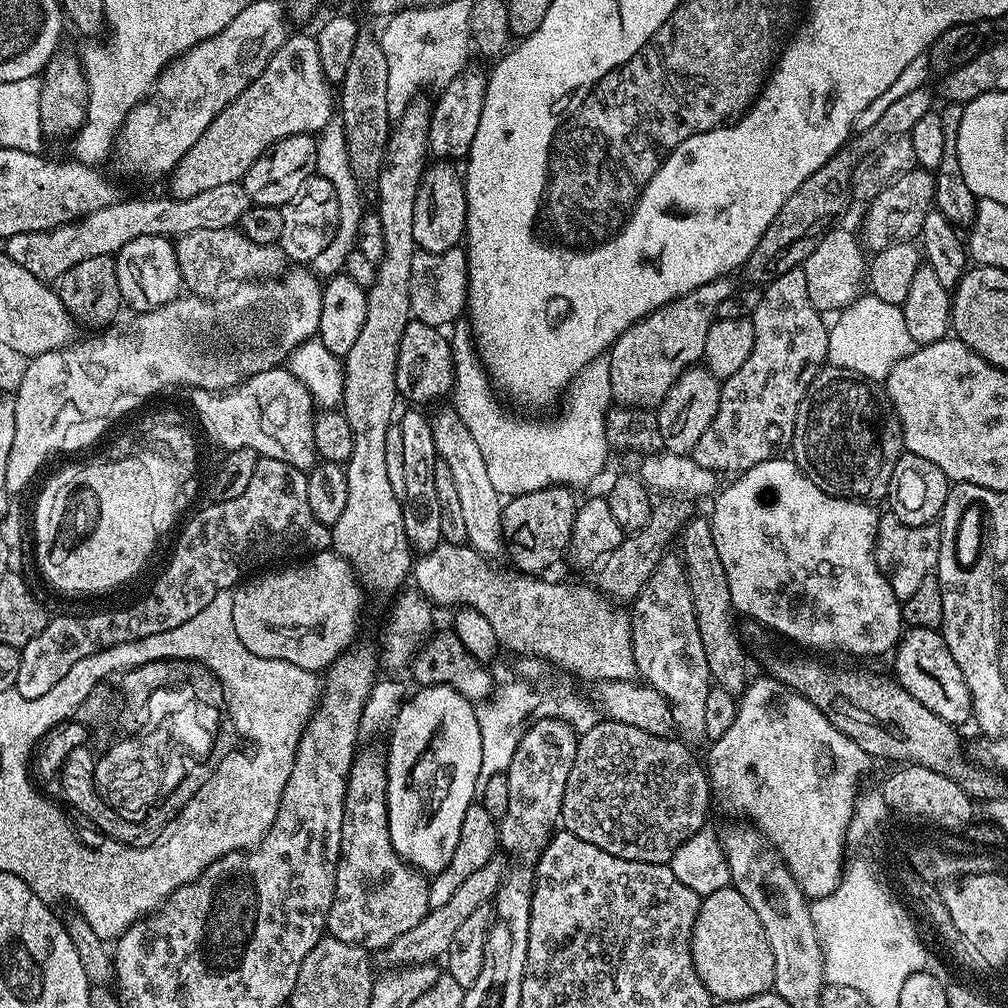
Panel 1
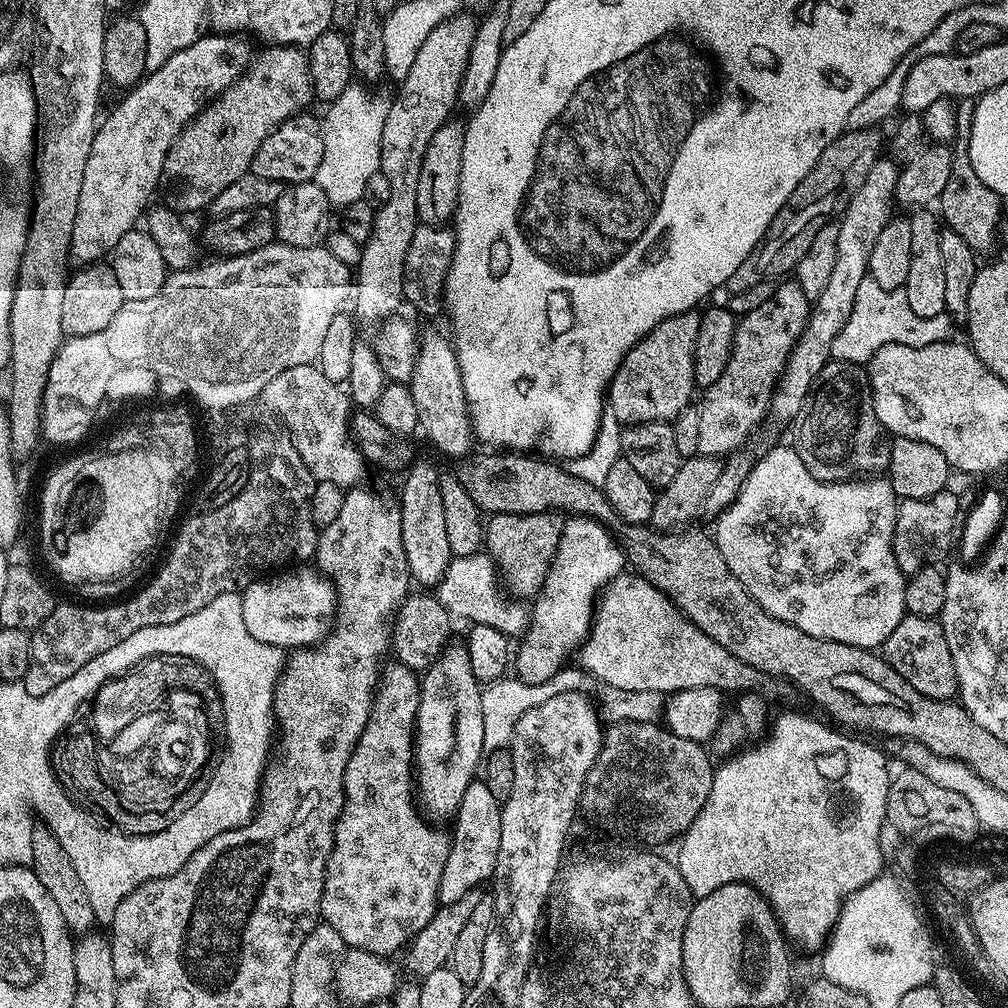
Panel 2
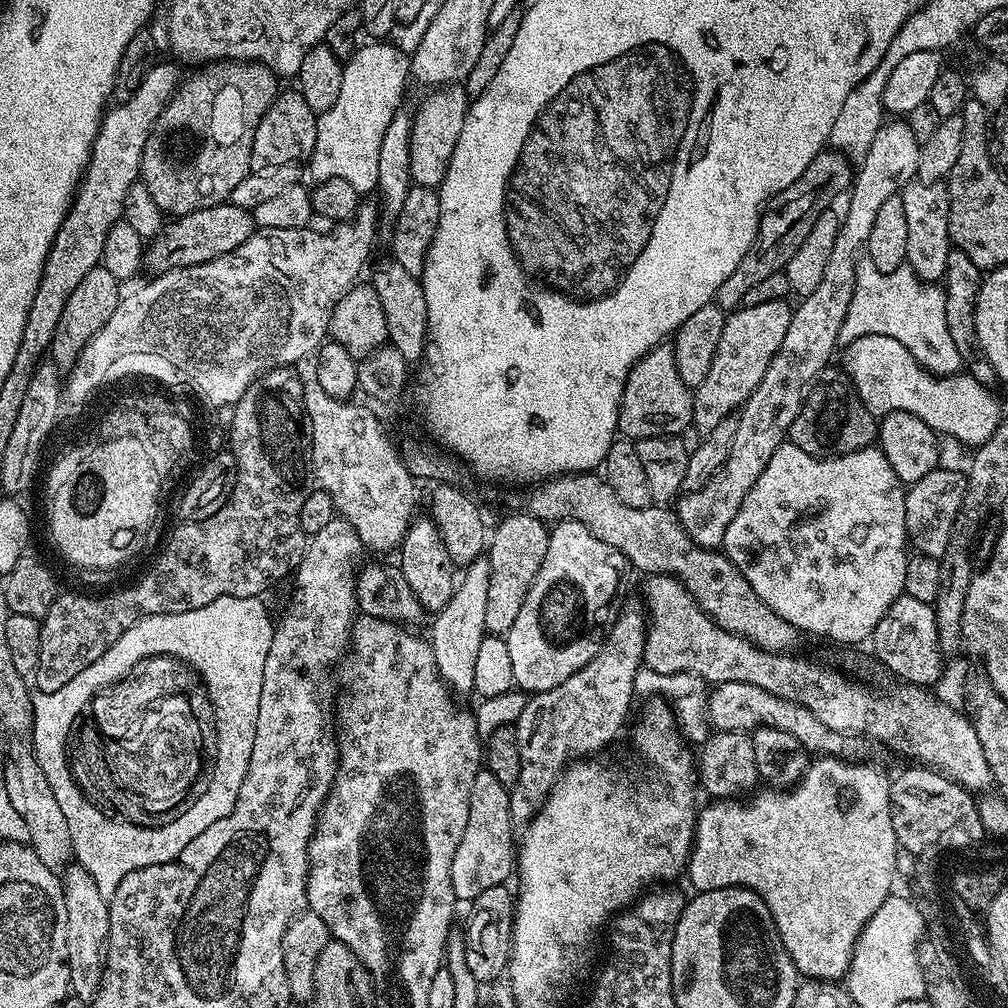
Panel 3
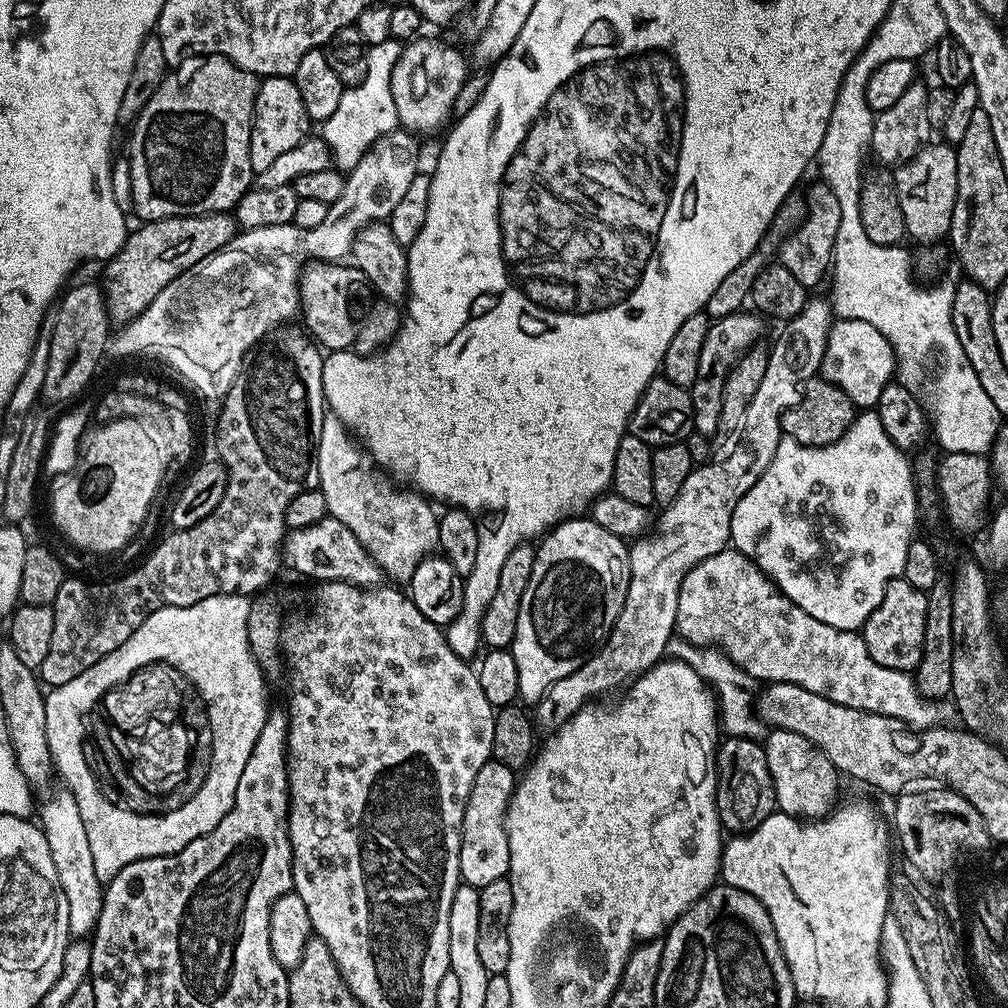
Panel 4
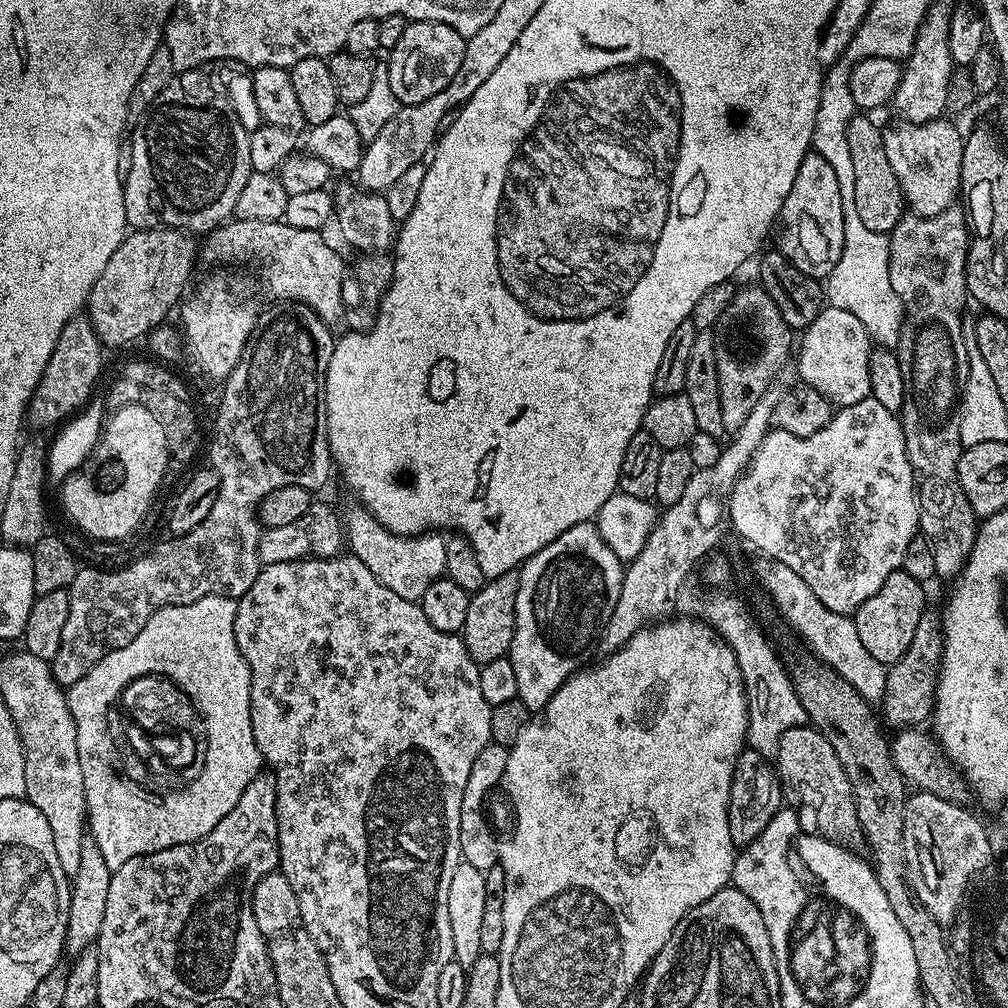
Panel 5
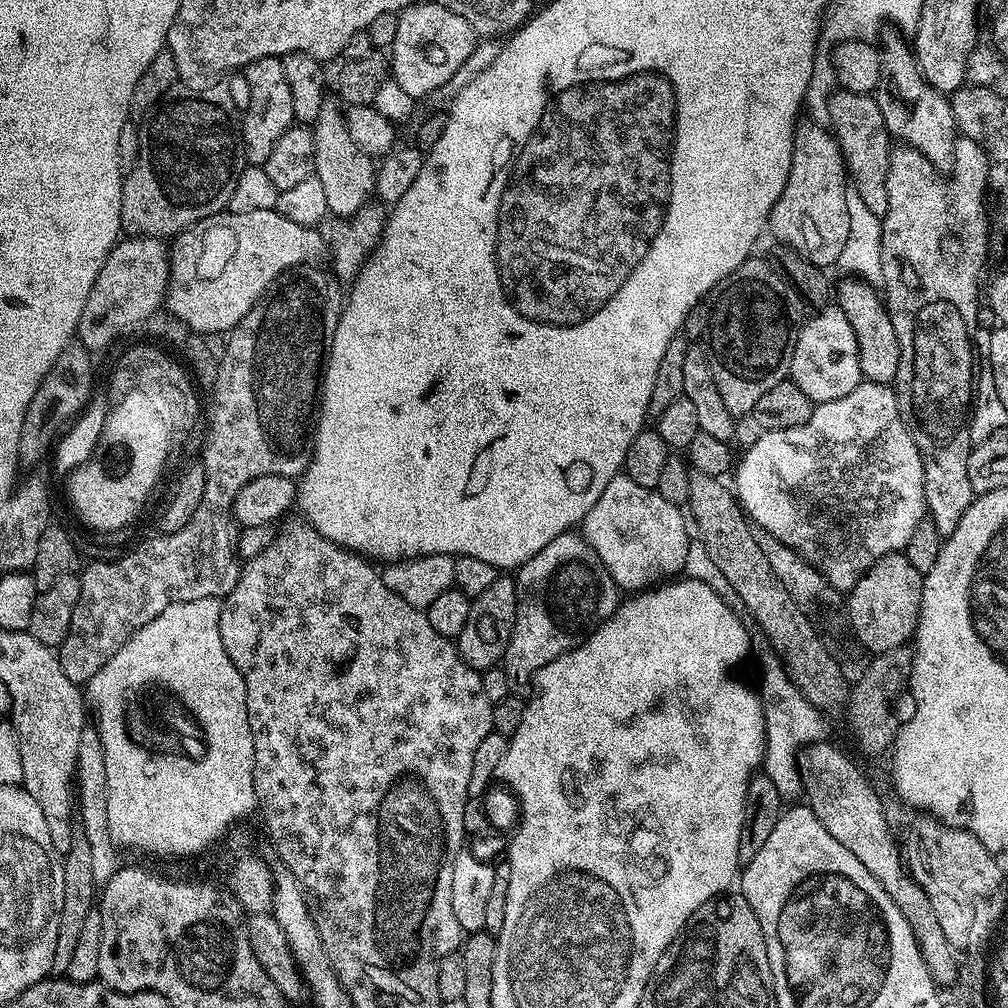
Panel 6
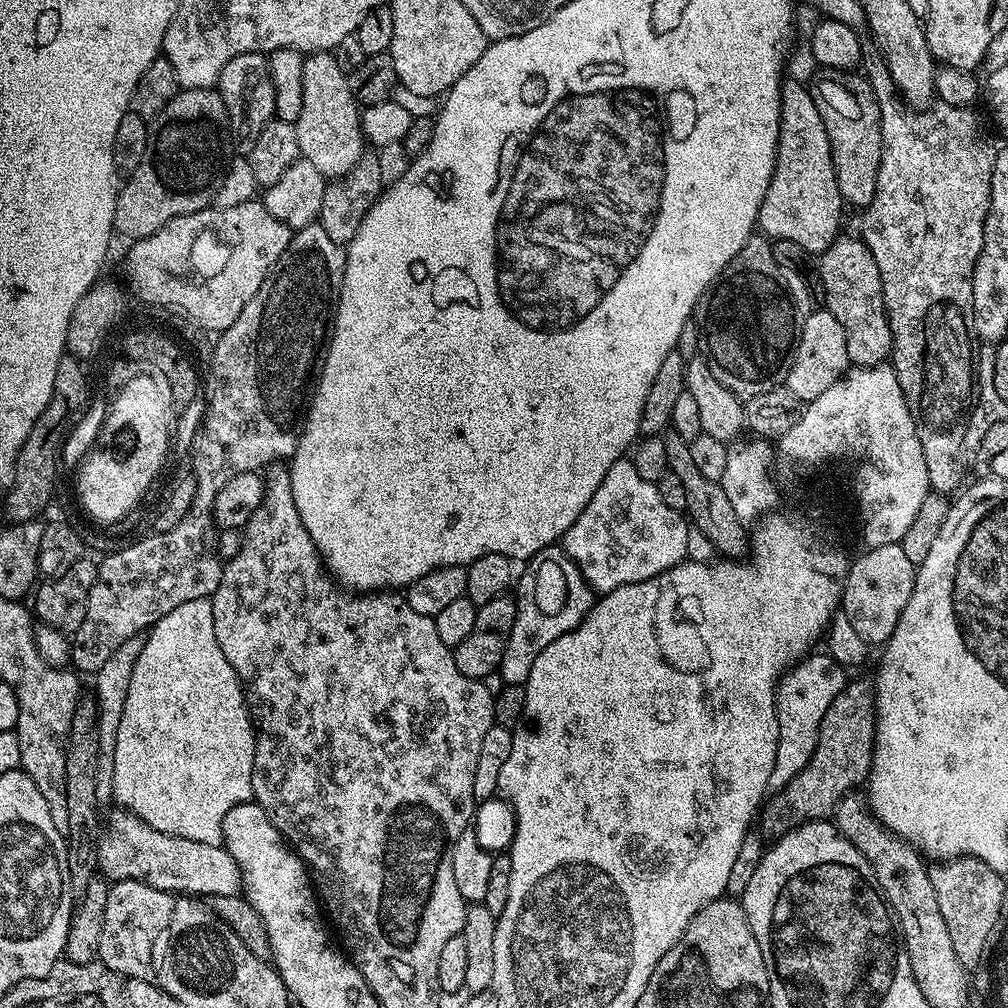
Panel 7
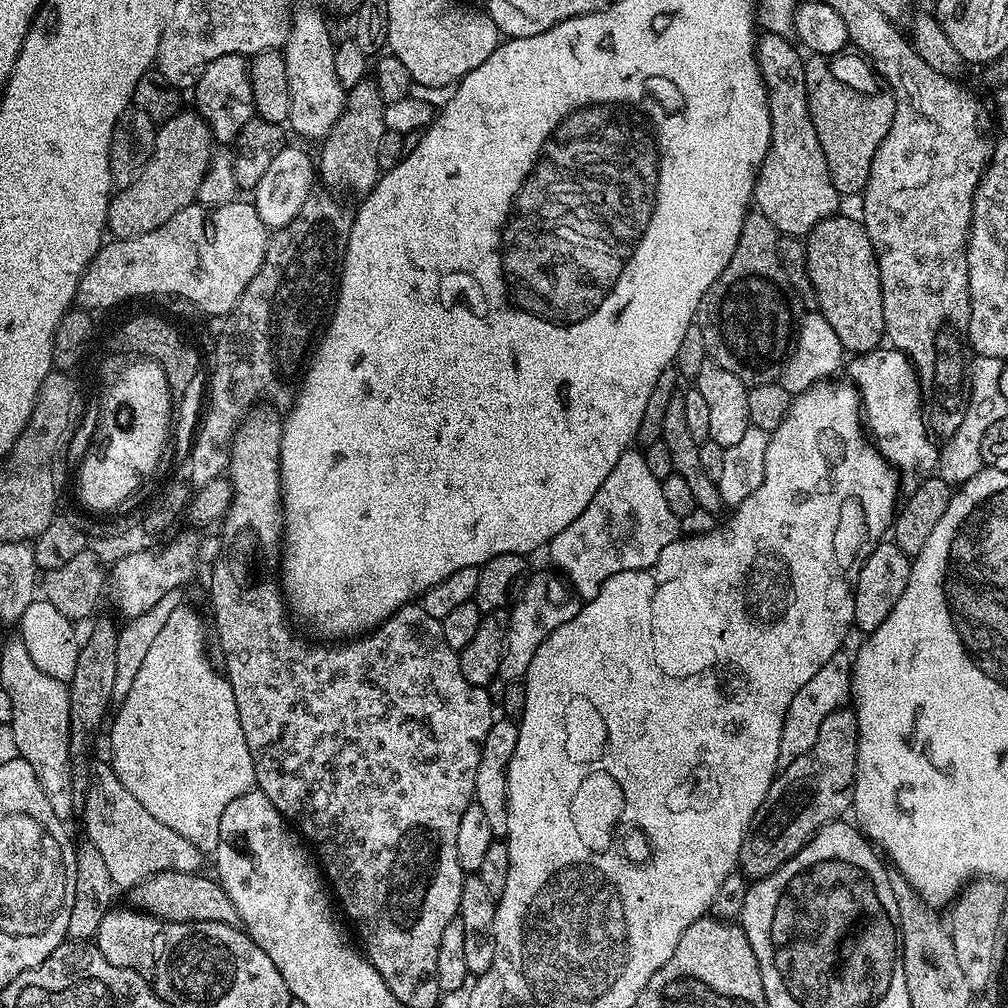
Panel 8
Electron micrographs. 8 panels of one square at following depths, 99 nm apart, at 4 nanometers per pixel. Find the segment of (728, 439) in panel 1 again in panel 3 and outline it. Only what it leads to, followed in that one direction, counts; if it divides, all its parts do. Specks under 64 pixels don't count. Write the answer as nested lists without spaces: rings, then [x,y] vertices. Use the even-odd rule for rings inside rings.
[[[782,299],[774,302],[744,304],[725,315],[722,338],[718,338],[718,350],[714,350],[714,362],[710,362],[710,370],[706,374],[706,379],[702,381],[702,386],[694,389],[692,394],[692,427],[700,431],[701,437],[710,434],[710,430],[714,430],[718,422],[729,419],[733,413],[743,408],[750,394],[754,394],[758,382],[762,382],[762,374],[766,374],[766,366],[774,358],[774,354],[778,354],[778,346],[782,346],[782,338],[786,338],[786,330],[790,327],[794,308],[788,303],[787,299]]]

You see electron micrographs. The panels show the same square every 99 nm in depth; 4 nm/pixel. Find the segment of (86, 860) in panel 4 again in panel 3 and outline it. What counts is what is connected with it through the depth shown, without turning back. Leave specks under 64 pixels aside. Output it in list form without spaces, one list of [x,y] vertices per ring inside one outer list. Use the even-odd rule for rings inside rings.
[[[69,863],[62,873],[66,898],[66,958],[70,966],[70,992],[75,999],[91,1002],[95,999],[104,977],[104,959],[108,953],[110,914],[108,900],[98,894],[94,878],[80,863]]]

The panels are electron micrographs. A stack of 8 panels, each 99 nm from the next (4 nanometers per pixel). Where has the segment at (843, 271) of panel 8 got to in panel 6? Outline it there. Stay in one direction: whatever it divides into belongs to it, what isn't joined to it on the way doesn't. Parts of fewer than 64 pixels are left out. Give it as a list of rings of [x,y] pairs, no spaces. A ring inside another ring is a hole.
[[[844,278],[840,288],[835,289],[835,303],[846,314],[854,338],[858,338],[858,366],[861,377],[870,384],[891,385],[898,374],[898,334],[894,334],[894,322],[890,322],[888,309],[881,293],[871,288],[871,283],[860,278]]]

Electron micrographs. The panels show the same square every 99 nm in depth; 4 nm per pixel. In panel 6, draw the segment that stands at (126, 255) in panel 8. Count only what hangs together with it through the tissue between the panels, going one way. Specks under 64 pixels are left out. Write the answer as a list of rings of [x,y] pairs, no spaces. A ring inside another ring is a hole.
[[[275,208],[270,210],[250,210],[249,212],[217,212],[185,228],[171,241],[168,262],[167,311],[173,309],[183,319],[200,329],[217,329],[227,334],[246,318],[246,314],[256,305],[264,291],[288,269],[312,262],[320,251],[325,251],[326,240],[319,236],[316,228],[307,228],[298,222],[290,222]]]

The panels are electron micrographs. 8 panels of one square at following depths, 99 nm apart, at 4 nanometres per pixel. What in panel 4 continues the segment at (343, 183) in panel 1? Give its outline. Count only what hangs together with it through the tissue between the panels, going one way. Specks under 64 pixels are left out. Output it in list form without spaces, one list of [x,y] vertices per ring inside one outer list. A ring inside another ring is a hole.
[[[394,39],[371,45],[366,54],[366,78],[345,87],[334,114],[323,121],[322,139],[332,149],[332,163],[337,169],[351,170],[358,166],[374,142],[397,127],[394,94],[390,94],[390,78],[394,74],[394,62],[398,62],[401,47],[401,41]]]

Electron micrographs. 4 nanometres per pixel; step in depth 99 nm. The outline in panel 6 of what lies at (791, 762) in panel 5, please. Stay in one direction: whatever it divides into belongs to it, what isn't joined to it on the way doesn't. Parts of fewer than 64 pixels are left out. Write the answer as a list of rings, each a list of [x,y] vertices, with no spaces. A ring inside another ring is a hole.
[[[823,740],[808,744],[801,749],[797,760],[801,789],[805,797],[808,796],[809,807],[822,822],[822,826],[826,827],[826,832],[858,858],[902,911],[935,983],[938,986],[953,985],[958,977],[957,959],[954,960],[953,949],[942,934],[942,926],[935,917],[929,896],[918,886],[907,869],[901,847],[899,850],[875,788],[840,749],[828,743],[829,741]]]

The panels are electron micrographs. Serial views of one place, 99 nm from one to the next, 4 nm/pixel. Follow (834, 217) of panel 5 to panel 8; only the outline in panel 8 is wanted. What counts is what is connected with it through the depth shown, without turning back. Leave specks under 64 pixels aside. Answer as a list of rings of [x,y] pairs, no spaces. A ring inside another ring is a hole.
[[[774,32],[761,35],[756,42],[756,61],[768,91],[772,145],[768,147],[766,158],[756,174],[754,204],[763,216],[770,218],[777,233],[804,238],[812,231],[815,224],[822,222],[828,216],[837,215],[839,208],[836,207],[842,203],[842,197],[830,178],[830,166],[826,166],[826,154],[822,154],[822,146],[818,142],[818,134],[810,118],[804,73],[805,57],[800,56],[799,51],[801,52],[801,49],[789,37],[779,36]]]

